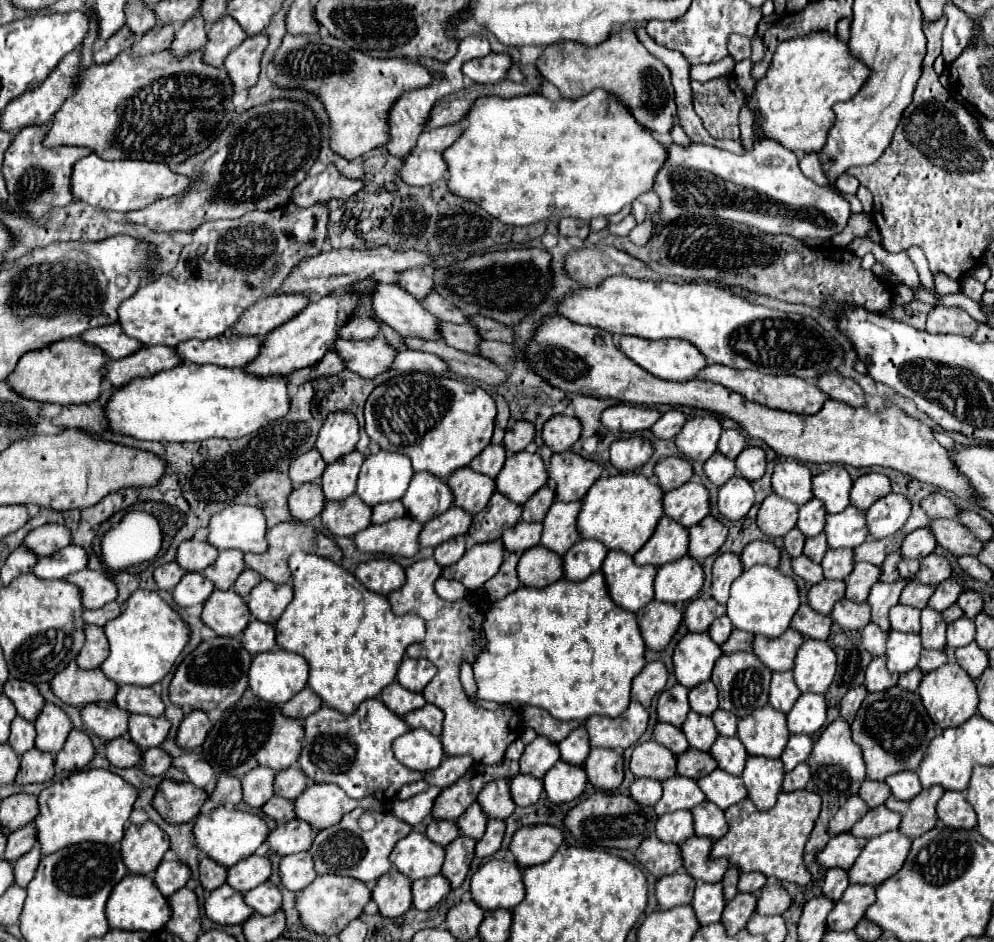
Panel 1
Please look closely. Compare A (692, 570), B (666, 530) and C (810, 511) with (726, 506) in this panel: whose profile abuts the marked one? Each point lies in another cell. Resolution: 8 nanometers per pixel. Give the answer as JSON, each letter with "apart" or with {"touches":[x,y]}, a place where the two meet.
{"A":"apart","B":"apart","C":"apart"}

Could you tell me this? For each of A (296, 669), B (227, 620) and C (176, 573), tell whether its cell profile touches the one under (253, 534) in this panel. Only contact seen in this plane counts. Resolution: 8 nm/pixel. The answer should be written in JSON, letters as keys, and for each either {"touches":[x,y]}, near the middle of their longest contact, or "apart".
{"A":"apart","B":"apart","C":"apart"}

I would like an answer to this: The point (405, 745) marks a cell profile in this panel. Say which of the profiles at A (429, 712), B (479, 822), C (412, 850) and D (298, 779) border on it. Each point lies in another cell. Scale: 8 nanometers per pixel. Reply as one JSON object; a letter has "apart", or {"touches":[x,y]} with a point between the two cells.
{"A":{"touches":[427,730]},"B":"apart","C":"apart","D":"apart"}

